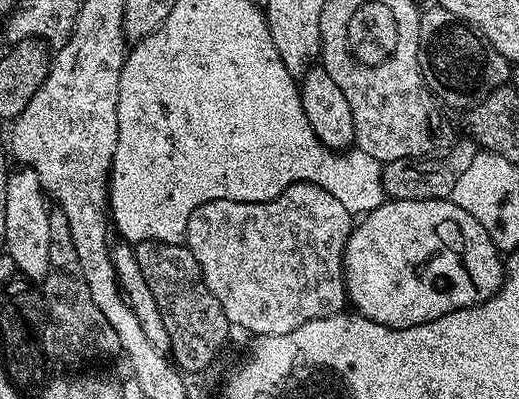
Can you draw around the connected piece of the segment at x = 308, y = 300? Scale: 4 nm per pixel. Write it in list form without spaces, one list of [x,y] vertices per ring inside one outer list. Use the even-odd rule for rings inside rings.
[[[300,181],[296,185],[288,185],[286,191],[282,191],[273,201],[259,201],[258,203],[246,203],[245,201],[227,201],[218,199],[217,201],[207,201],[199,205],[190,215],[190,223],[186,227],[184,241],[188,250],[198,259],[198,267],[202,271],[202,279],[206,287],[210,287],[210,295],[222,303],[222,311],[226,311],[226,319],[229,326],[245,329],[246,332],[252,333],[256,337],[269,337],[270,335],[286,335],[302,323],[310,323],[314,319],[323,317],[333,317],[336,313],[345,308],[348,301],[348,292],[344,286],[344,248],[348,242],[348,236],[352,234],[354,228],[353,215],[350,209],[334,199],[328,191],[317,185],[311,185],[305,181]]]

